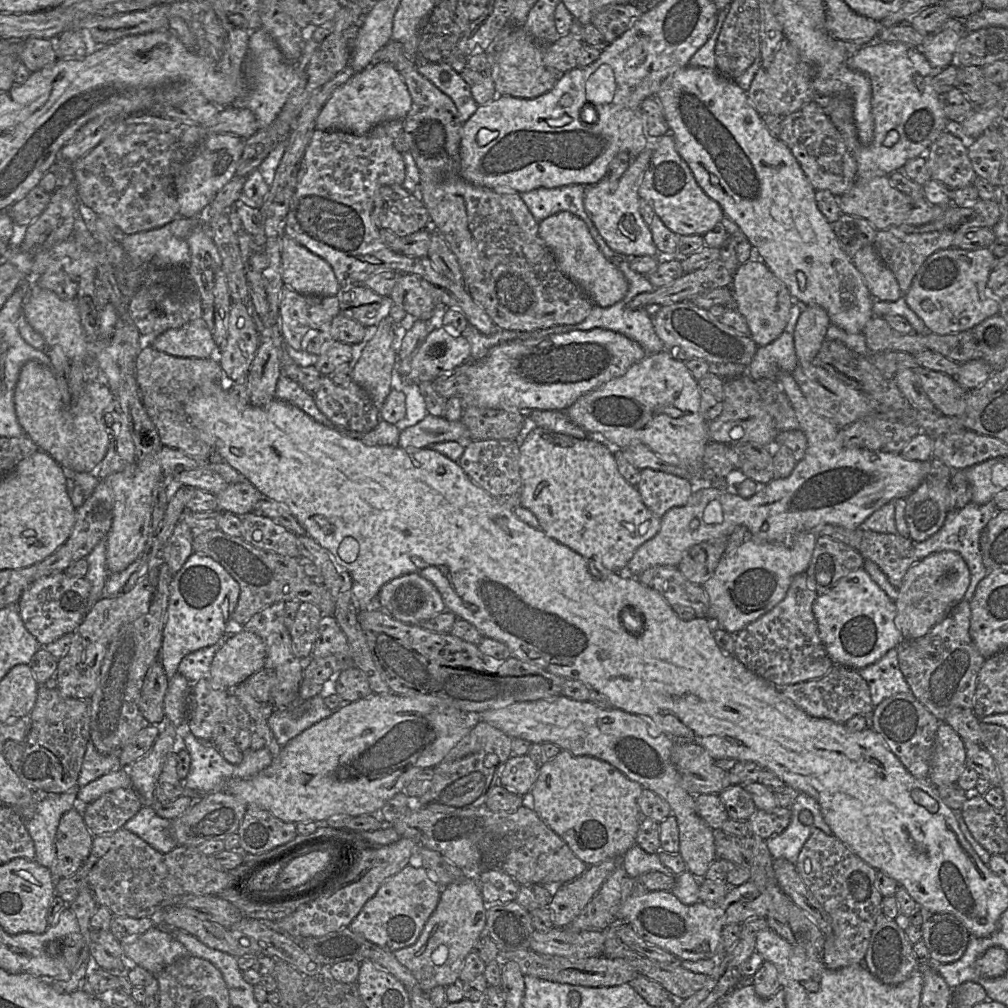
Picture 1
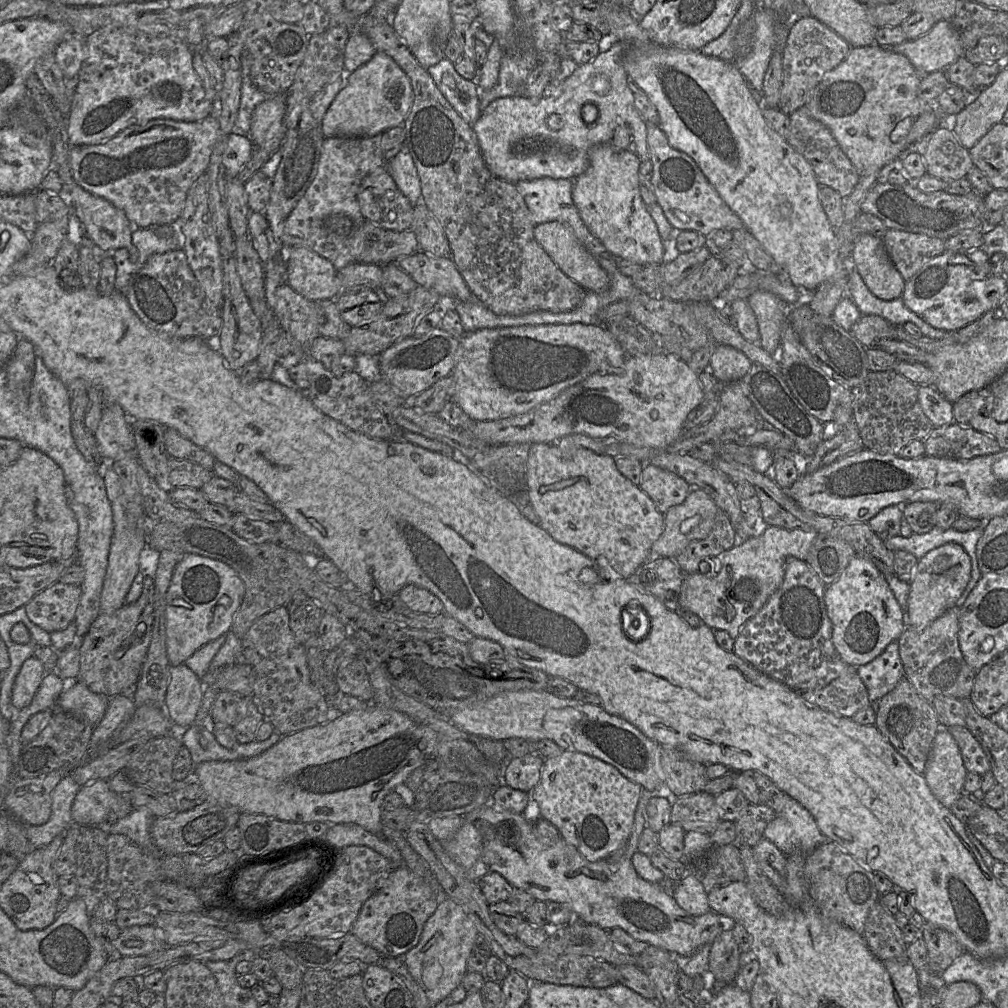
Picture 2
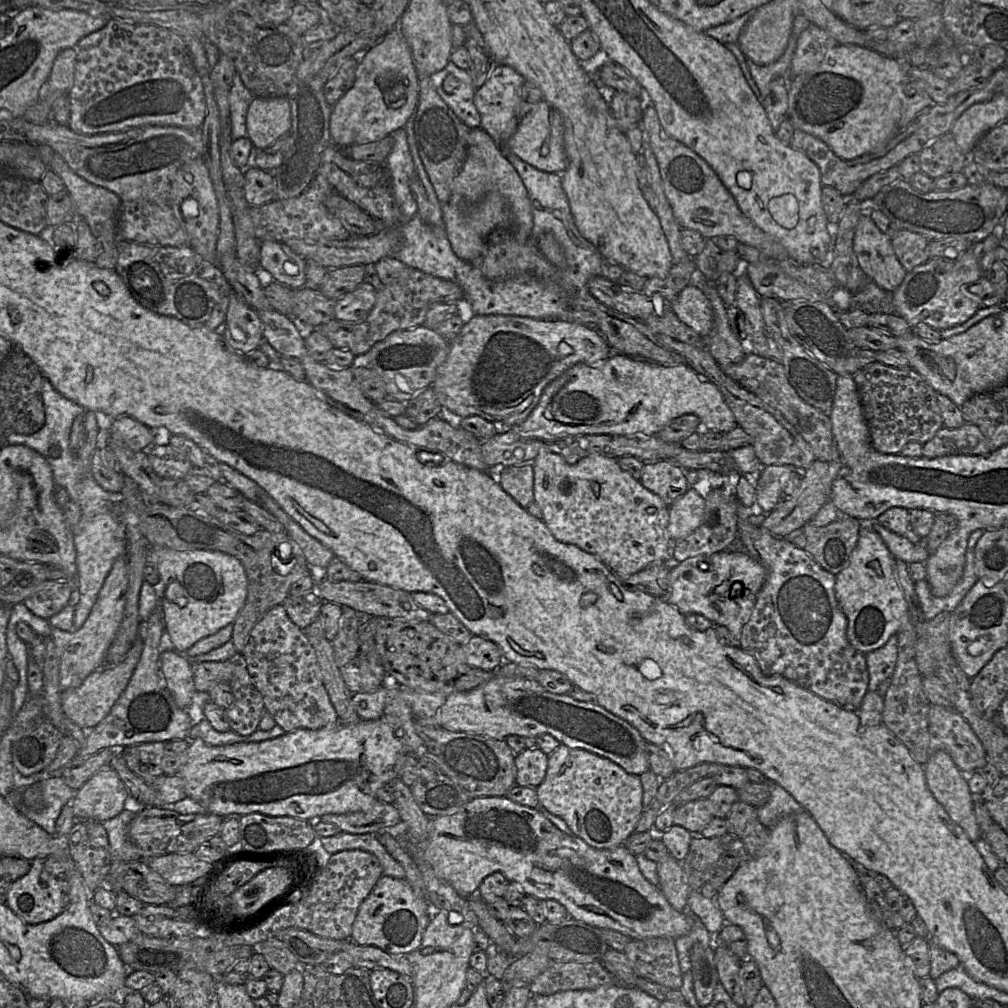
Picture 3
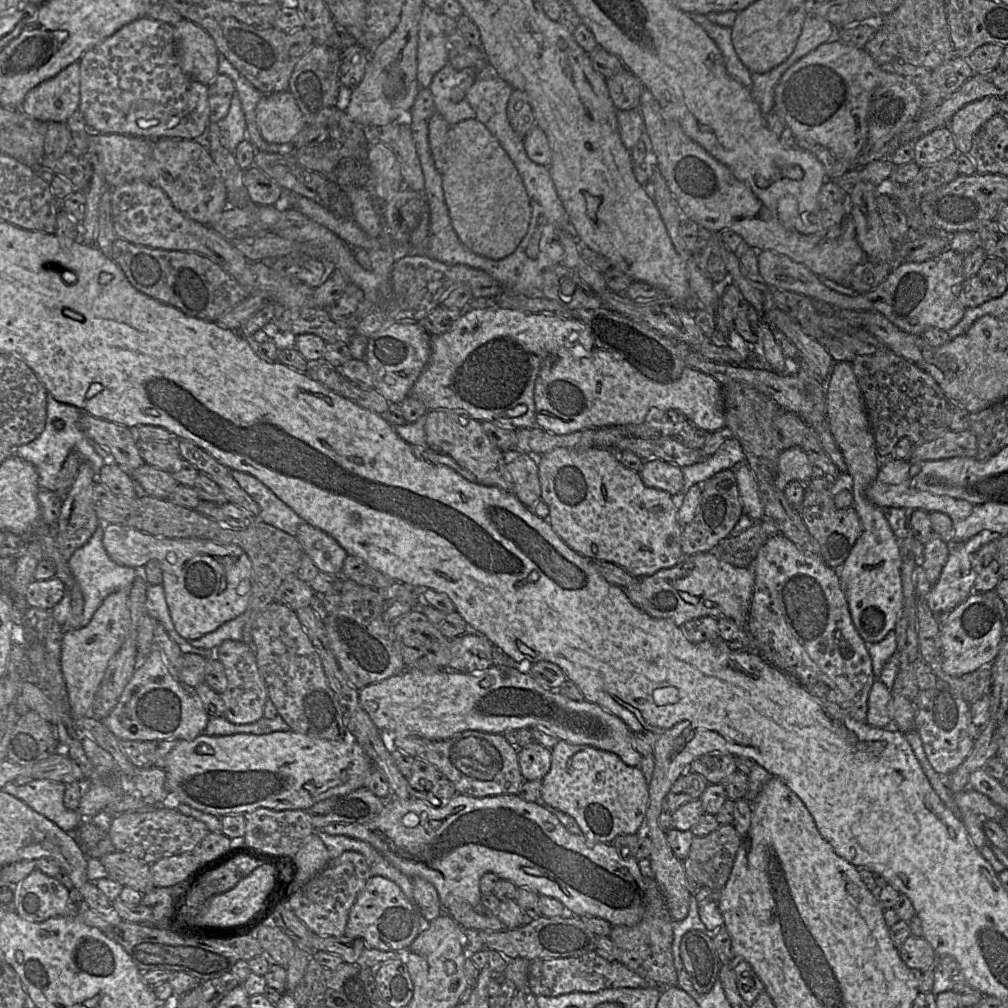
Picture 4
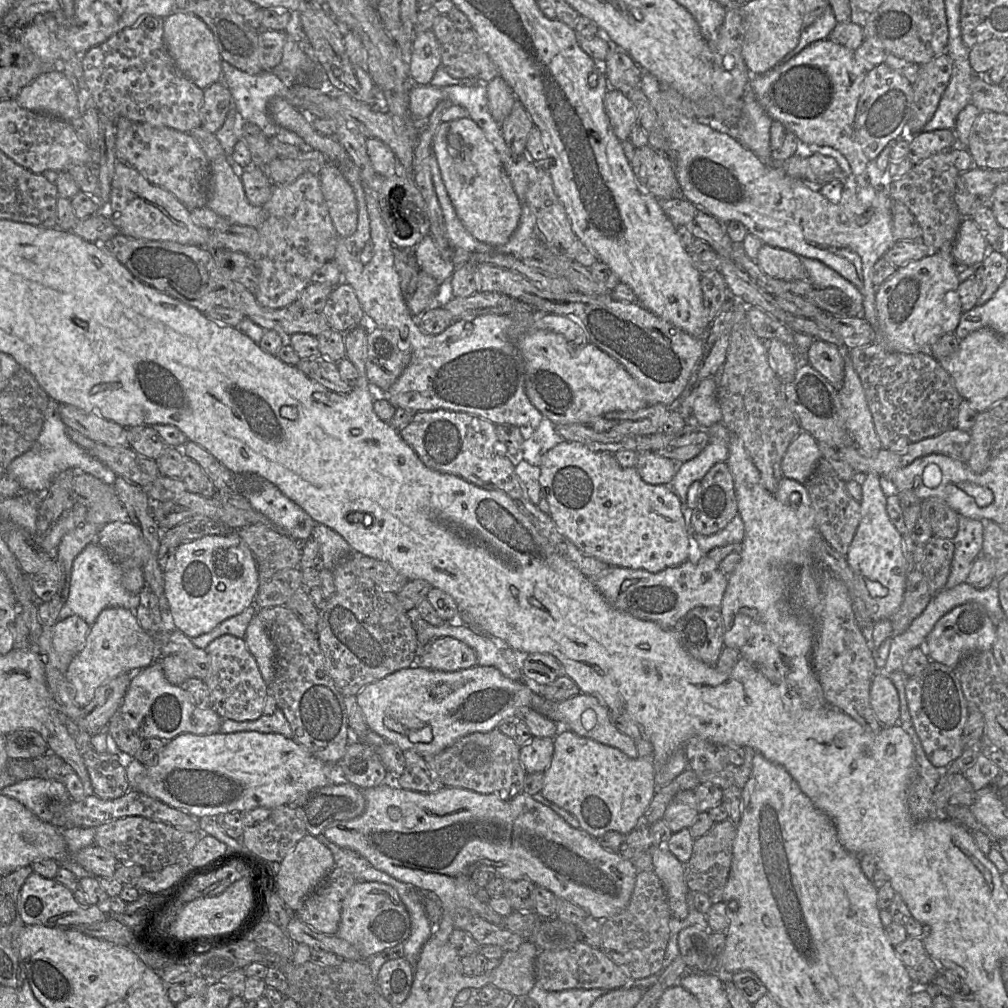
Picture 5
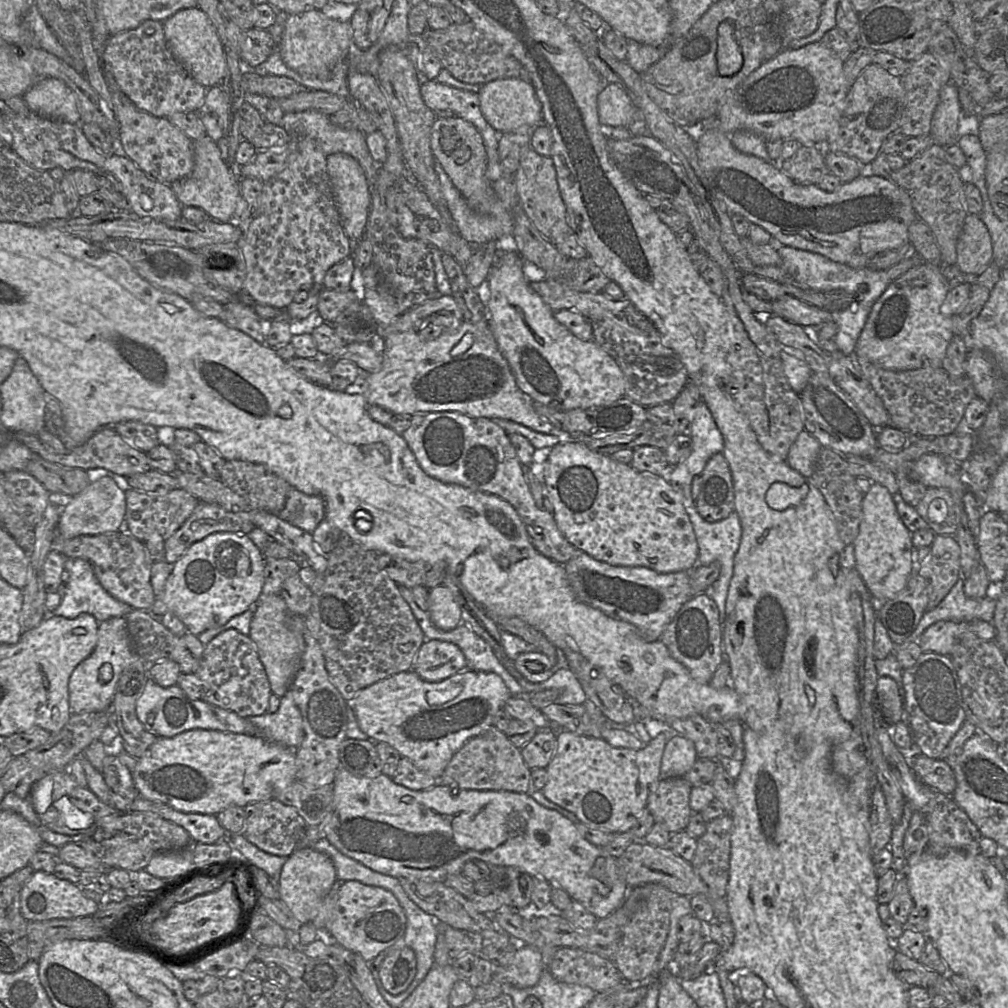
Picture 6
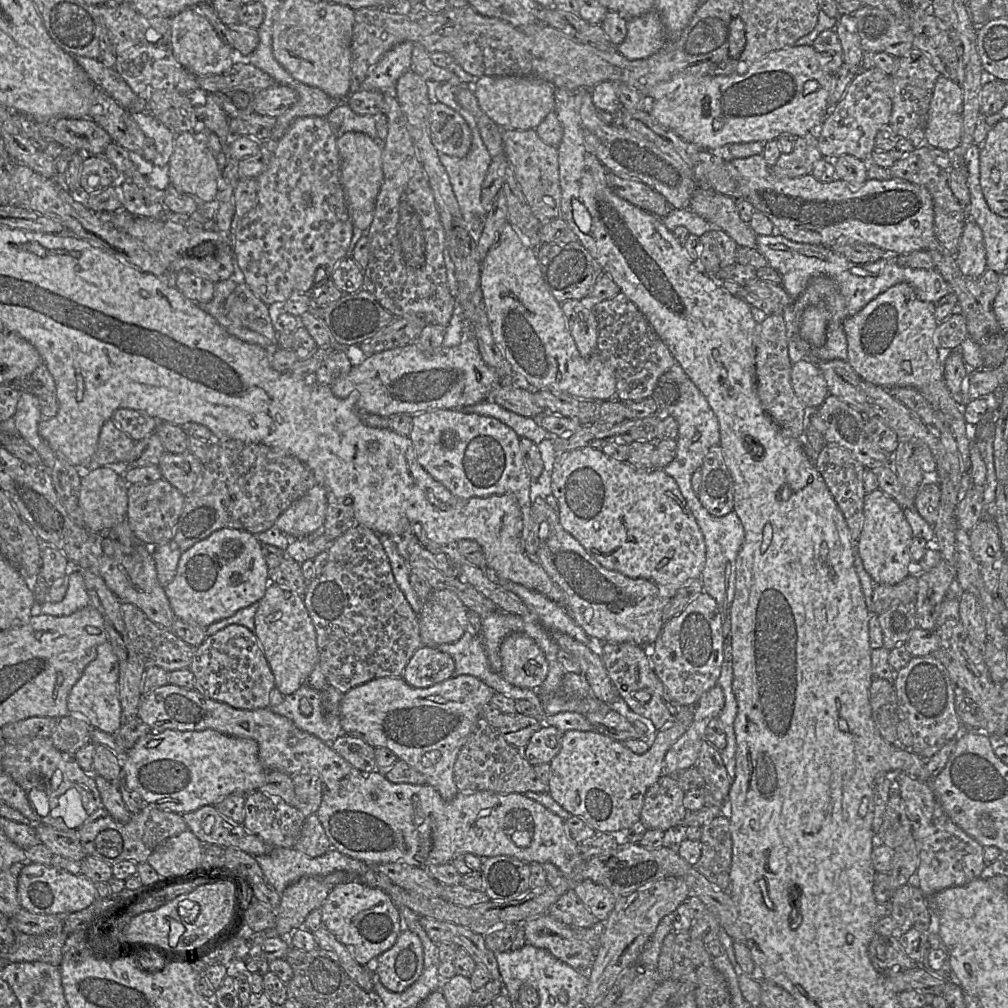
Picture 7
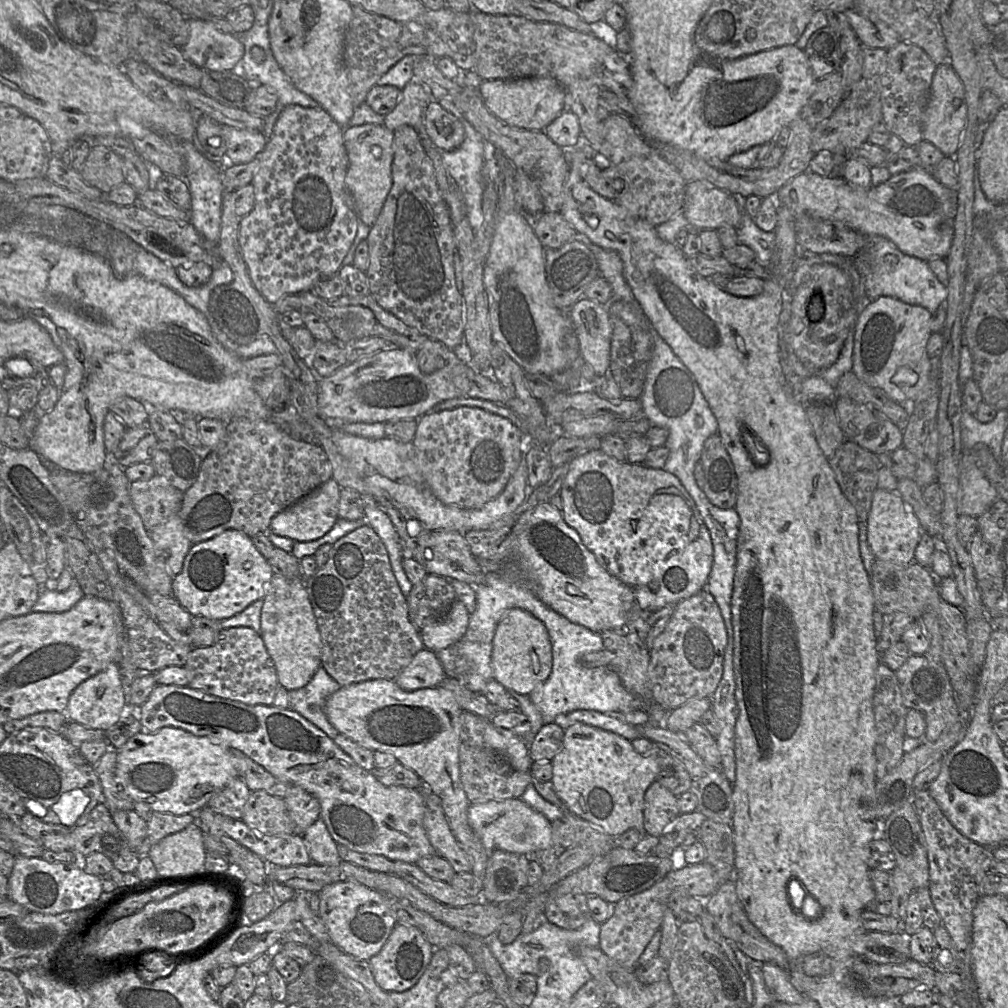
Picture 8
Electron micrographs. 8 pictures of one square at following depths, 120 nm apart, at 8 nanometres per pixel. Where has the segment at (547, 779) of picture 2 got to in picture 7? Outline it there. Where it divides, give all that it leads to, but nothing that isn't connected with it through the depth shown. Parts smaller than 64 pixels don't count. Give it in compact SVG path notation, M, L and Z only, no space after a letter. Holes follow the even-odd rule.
M686 717L684 719L678 719L678 721L676 721L674 724L670 724L668 726L659 729L655 733L649 749L643 754L634 753L632 750L626 747L623 742L611 738L605 734L602 734L595 729L567 730L562 733L562 745L560 751L550 761L550 778L549 781L547 782L547 792L559 805L561 805L564 809L566 809L571 815L583 818L589 825L591 825L597 831L597 833L624 834L637 821L640 820L641 810L644 804L644 797L648 788L652 786L664 773L665 754L671 748L671 746L677 741L677 739L685 733L691 721L692 717Z

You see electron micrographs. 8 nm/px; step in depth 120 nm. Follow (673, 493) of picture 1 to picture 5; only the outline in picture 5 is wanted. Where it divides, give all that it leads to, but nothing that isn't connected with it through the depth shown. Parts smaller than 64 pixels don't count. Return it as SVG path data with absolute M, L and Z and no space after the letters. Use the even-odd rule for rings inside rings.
M645 451L638 454L635 468L644 482L668 485L675 476L678 464L665 453Z

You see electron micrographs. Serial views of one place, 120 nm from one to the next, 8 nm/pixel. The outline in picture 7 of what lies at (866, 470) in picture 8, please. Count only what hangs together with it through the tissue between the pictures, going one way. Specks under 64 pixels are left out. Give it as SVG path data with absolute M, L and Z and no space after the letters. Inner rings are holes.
M825 445L813 462L845 518L852 542L858 541L864 522L864 499L867 493L863 477L866 468L847 449L837 445Z

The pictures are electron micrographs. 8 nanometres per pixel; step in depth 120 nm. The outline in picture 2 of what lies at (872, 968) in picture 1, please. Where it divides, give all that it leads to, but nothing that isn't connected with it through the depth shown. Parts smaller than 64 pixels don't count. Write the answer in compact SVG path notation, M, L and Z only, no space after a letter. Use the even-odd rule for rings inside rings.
M880 901L871 908L862 935L870 952L880 961L908 961L902 930Z

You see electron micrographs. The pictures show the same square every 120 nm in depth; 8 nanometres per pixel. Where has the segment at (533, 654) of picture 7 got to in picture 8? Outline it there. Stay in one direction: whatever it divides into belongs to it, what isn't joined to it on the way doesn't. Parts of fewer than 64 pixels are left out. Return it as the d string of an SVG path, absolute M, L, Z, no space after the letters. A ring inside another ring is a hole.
M523 609L507 610L494 634L491 661L493 679L508 691L530 694L537 685L548 678L552 670L552 646L543 622Z

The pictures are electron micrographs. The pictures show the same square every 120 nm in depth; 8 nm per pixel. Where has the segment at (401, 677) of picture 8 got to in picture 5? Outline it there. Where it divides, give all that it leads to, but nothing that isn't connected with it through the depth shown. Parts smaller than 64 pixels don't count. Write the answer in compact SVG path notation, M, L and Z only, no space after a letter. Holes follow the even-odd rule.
M445 636L422 647L416 664L430 670L453 672L477 665L477 656L465 643Z

